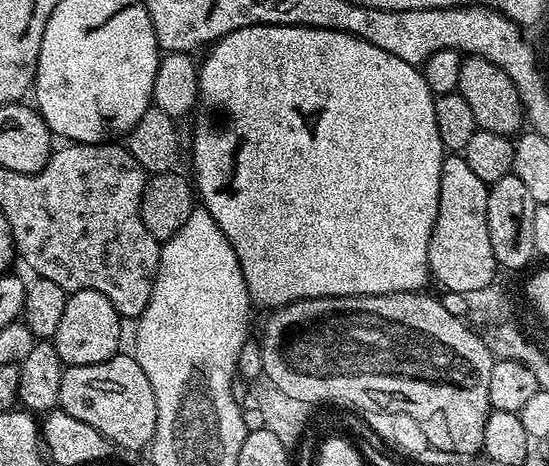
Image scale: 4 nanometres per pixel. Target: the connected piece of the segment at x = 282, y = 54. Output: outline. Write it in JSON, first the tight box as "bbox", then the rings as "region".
{"bbox":[191,25,446,311],"region":[[[310,25],[242,27],[212,42],[204,55],[204,62],[198,65],[199,100],[194,109],[196,122],[192,125],[191,176],[199,204],[218,223],[226,239],[230,239],[234,255],[238,255],[249,302],[271,311],[311,297],[365,297],[423,290],[430,281],[428,248],[438,215],[440,172],[446,156],[442,139],[438,139],[438,123],[434,123],[434,94],[426,87],[423,72],[415,65],[402,63],[390,51],[366,43],[366,39]]]}

